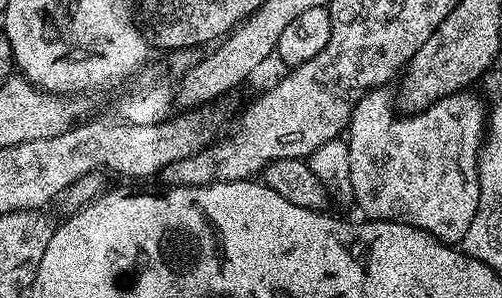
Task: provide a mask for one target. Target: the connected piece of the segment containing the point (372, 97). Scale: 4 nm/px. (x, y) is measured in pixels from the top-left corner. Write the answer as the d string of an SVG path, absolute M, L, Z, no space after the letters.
M387 86L378 87L375 91L368 91L356 103L352 110L352 120L348 122L346 142L350 149L350 185L355 206L360 206L365 211L367 218L381 223L405 223L411 227L422 229L430 233L438 241L453 245L463 244L466 233L470 233L470 224L474 221L474 213L478 213L478 193L480 192L480 148L486 138L486 107L480 104L476 95L471 95L471 90L465 89L454 95L442 97L425 111L404 113L399 115L394 106L394 95L388 92Z

